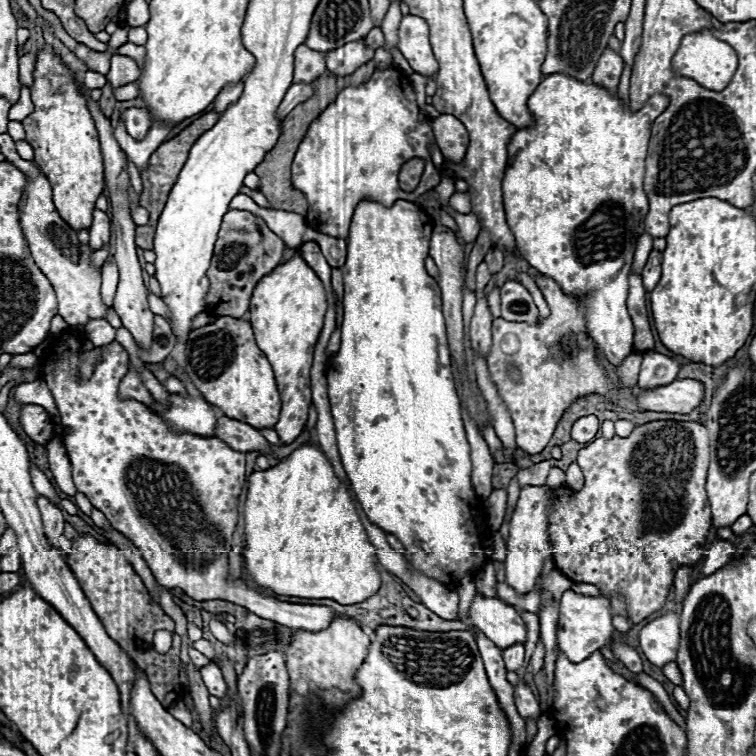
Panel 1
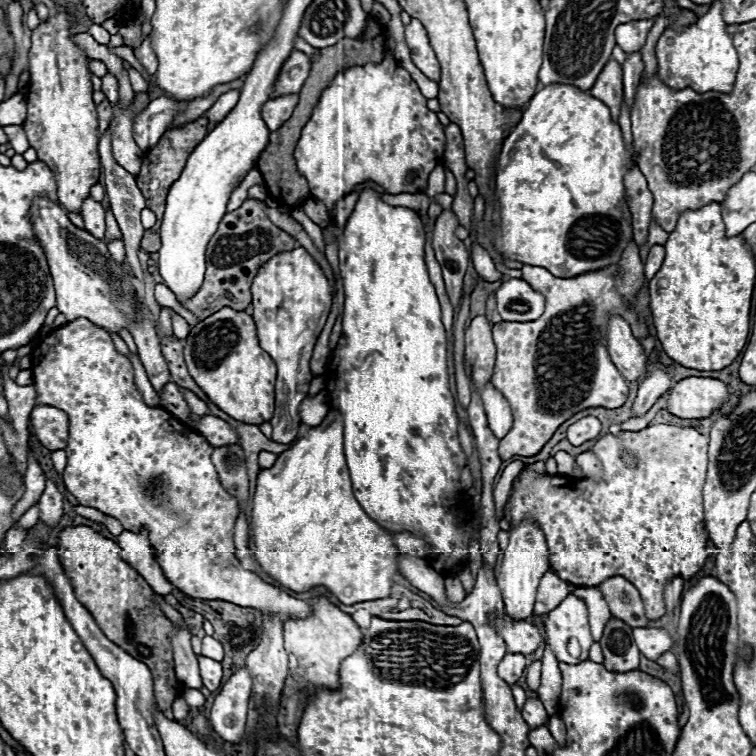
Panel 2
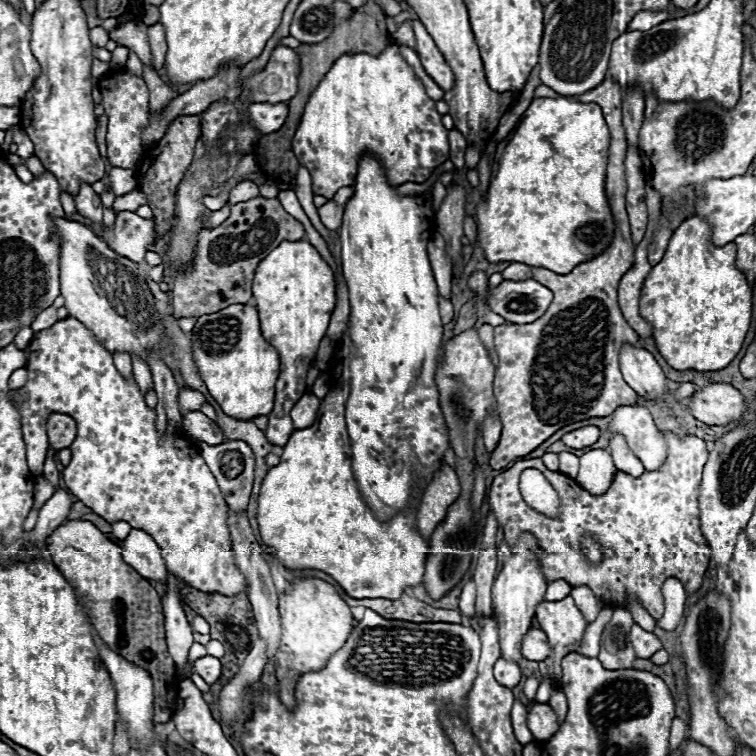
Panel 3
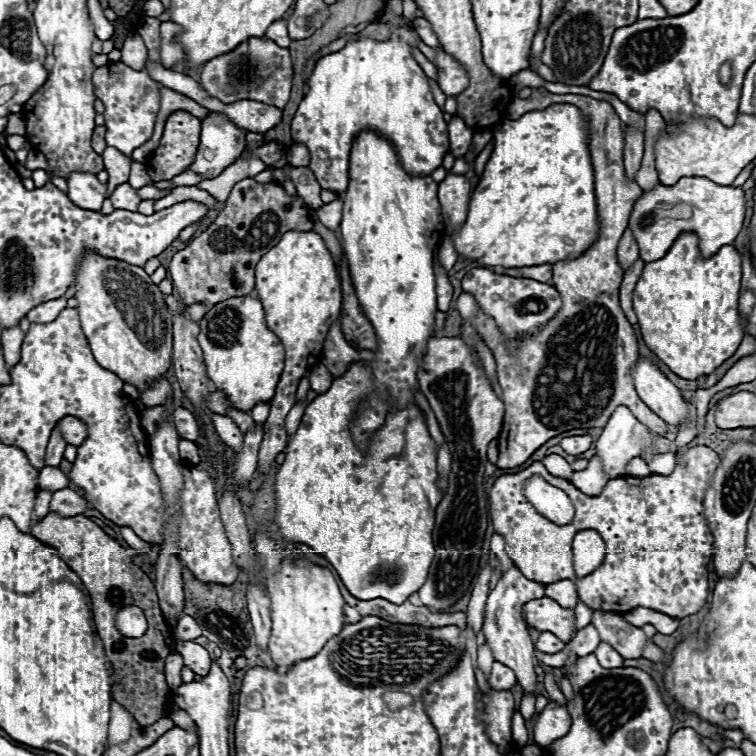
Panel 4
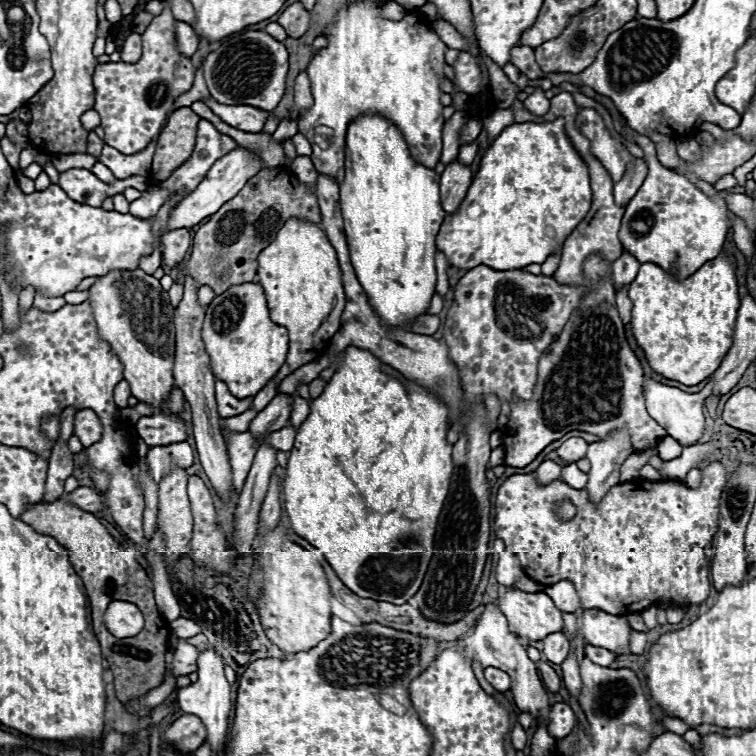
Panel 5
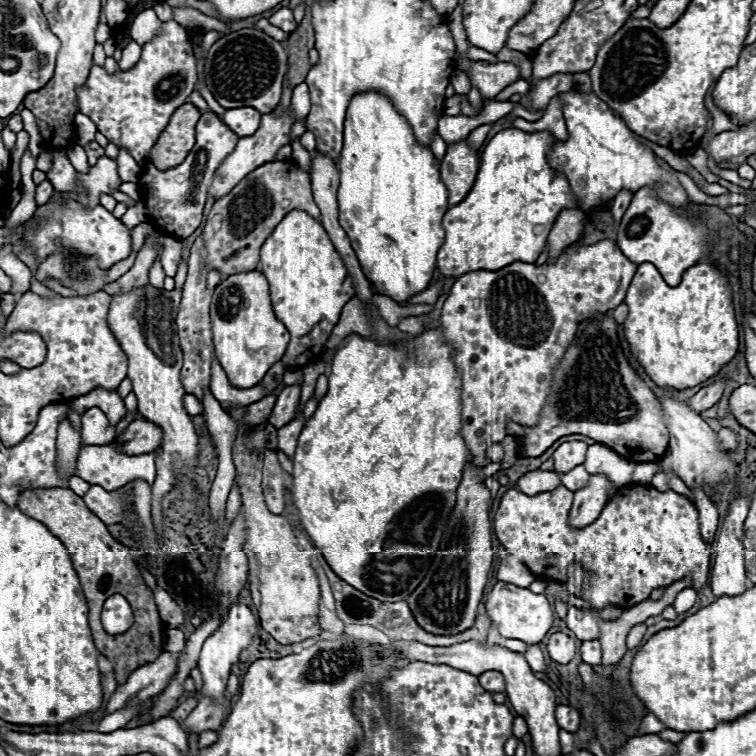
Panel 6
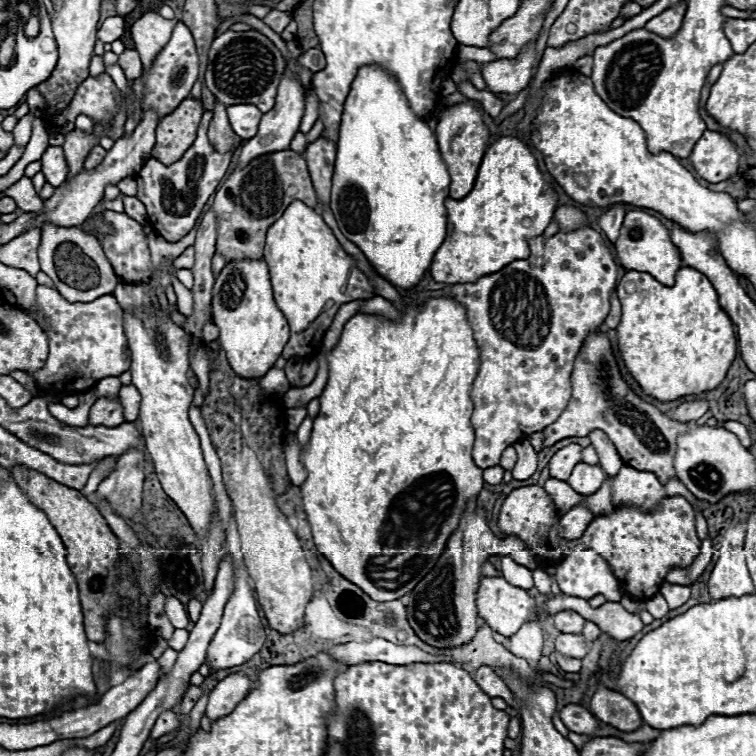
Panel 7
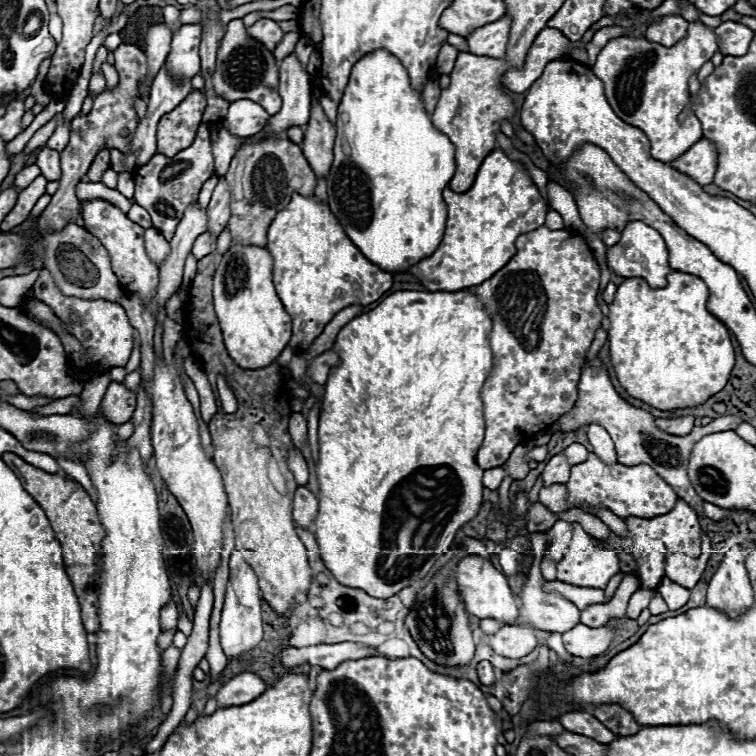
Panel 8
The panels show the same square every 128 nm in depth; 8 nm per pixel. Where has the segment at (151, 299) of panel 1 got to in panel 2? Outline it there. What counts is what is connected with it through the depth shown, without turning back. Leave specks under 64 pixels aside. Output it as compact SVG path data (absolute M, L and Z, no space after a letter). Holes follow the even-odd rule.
M172 312L172 324L174 324L174 336L178 340L184 340L188 336L188 332L190 332L190 324L182 316L178 316L176 312Z

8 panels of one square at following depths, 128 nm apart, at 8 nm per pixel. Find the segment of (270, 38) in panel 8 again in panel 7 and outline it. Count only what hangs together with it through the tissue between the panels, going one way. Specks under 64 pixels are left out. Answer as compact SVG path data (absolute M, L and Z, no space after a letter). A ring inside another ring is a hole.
M272 10L272 12L264 18L264 22L266 22L274 32L278 32L278 34L282 34L282 30L290 24L290 20L292 20L292 14L290 14L290 12L280 12L280 10Z

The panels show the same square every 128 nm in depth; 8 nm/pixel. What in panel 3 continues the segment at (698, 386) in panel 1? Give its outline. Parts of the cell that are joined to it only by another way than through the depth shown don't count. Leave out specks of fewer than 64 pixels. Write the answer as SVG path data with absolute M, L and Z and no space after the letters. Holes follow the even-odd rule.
M708 382L700 386L684 404L696 420L710 426L724 426L740 420L746 412L744 396L726 382Z

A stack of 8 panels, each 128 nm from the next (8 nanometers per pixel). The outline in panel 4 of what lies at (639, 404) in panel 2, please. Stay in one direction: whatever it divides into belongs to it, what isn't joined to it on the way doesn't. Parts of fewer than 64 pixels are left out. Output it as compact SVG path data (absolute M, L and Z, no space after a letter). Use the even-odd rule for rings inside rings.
M618 406L614 410L614 414L610 416L608 424L604 426L602 430L602 436L598 438L596 442L596 454L602 458L602 464L604 464L604 470L608 472L610 478L616 478L616 476L624 476L624 466L630 458L636 458L636 456L642 456L646 452L646 448L650 448L654 444L654 440L662 438L660 434L656 432L650 432L626 406ZM662 452L662 454L654 454L648 462L648 468L652 474L670 474L674 470L674 454L672 452Z

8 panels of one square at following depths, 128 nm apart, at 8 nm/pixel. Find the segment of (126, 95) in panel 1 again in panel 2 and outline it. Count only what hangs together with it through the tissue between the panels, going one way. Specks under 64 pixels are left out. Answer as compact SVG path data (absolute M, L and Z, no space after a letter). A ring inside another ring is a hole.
M130 68L130 82L132 82L132 88L134 88L136 94L148 90L148 82L146 82L146 80L140 76L140 72L136 72L134 68Z

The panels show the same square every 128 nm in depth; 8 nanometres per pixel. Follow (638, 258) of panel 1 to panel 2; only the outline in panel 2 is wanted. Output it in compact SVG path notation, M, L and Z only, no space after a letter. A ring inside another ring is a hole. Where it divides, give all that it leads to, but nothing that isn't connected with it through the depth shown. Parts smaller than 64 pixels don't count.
M630 168L624 182L626 182L626 200L632 214L634 242L638 246L644 246L648 240L648 228L650 228L652 194L646 188L646 180L638 168Z

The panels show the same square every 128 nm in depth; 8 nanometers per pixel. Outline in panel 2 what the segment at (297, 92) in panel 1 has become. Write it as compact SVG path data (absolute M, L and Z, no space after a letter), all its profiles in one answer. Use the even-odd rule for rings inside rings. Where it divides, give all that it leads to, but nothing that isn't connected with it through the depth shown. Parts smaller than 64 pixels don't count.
M288 94L288 96L268 100L262 108L262 118L264 118L266 126L270 130L280 128L280 124L284 124L284 120L288 120L288 116L292 116L296 104L298 104L298 94Z

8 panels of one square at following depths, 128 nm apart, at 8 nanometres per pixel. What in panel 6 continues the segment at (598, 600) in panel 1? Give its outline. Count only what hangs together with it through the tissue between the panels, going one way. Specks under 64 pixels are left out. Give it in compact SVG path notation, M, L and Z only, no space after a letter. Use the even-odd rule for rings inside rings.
M498 582L492 592L486 596L486 612L498 632L504 638L516 638L526 644L538 644L548 634L554 622L554 612L544 594L534 594L528 588L518 588L508 582Z

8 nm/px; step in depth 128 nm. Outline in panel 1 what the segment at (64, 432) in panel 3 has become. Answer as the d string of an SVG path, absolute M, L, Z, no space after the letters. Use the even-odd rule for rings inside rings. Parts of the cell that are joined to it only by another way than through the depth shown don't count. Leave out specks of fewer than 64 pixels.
M36 404L22 406L20 426L26 432L26 436L30 436L34 442L44 444L44 446L48 444L50 434L52 434L52 418L42 406L36 406Z

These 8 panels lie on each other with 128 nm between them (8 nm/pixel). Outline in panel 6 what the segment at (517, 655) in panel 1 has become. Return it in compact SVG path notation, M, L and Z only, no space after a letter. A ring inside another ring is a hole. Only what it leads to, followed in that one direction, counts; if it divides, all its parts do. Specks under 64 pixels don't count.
M488 670L484 674L478 676L480 678L480 684L490 690L490 692L504 692L504 676L500 672L494 672L494 670Z

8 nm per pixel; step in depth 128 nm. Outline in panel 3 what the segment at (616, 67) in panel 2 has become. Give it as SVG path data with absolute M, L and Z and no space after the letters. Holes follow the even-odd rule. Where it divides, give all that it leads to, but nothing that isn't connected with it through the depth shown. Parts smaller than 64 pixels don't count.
M606 78L590 92L576 98L600 104L610 128L612 142L608 150L606 194L616 220L616 240L608 252L596 256L596 260L576 266L566 276L532 266L532 278L554 292L550 308L536 322L500 324L494 328L494 346L498 354L494 396L502 420L502 438L490 454L492 470L502 470L508 462L530 454L554 432L572 422L592 416L602 418L612 414L618 406L636 404L638 394L624 382L618 368L620 344L638 342L638 334L620 312L616 294L622 276L634 264L634 244L624 206L626 134L622 128L622 94L620 84Z

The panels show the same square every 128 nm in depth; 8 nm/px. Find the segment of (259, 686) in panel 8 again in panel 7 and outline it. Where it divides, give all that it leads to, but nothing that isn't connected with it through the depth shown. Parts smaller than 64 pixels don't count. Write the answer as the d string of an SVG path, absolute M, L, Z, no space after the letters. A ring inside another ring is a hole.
M230 674L224 680L220 680L216 684L216 688L210 692L208 696L208 706L206 706L206 716L214 722L222 716L228 716L236 704L248 696L248 692L252 690L252 682L248 676L240 676L240 674Z

